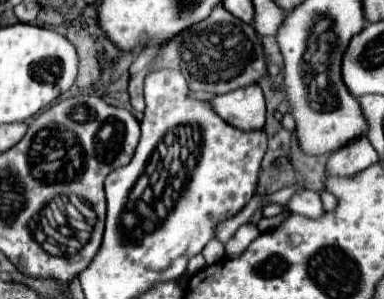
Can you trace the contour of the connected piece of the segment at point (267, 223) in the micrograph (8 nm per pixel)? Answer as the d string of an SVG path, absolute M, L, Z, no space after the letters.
M284 210L282 214L278 214L278 216L274 216L274 218L260 218L258 228L260 228L260 232L272 230L272 228L276 228L278 224L282 224L282 222L284 222L288 216L290 216L290 210Z

